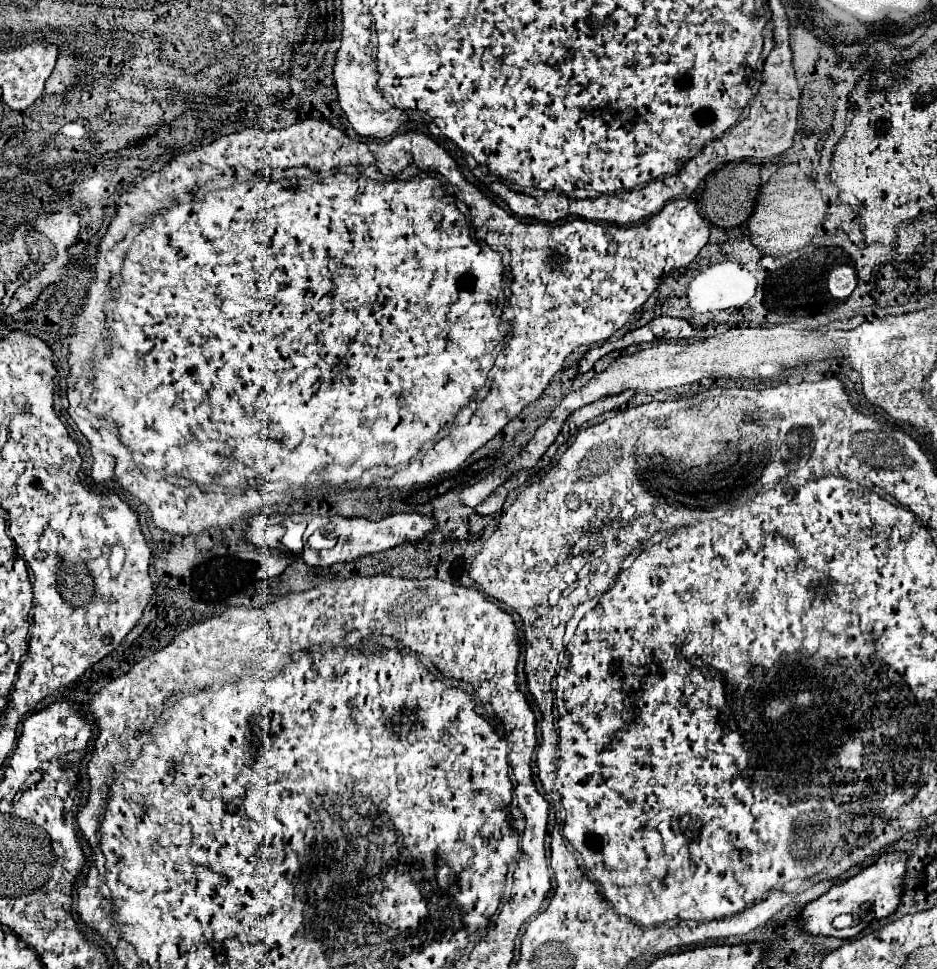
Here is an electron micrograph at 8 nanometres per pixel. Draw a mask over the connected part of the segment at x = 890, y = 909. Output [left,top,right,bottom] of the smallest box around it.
[797,854,905,940]

